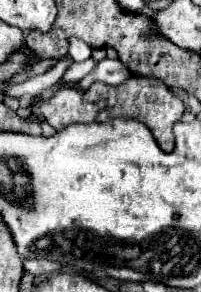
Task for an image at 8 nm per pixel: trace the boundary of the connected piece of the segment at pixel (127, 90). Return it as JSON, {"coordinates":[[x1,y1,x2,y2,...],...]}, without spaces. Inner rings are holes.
{"coordinates":[[138,77,138,79,132,79,132,81,124,81,118,87,108,87,104,83,94,83,88,91,84,91,84,99,86,101,106,99,108,101,108,109,112,113,142,121,152,131,152,135,158,141,162,151,168,153,168,151,174,149,172,127,174,127,176,121,180,121,180,117,184,113,184,105,160,79,156,79,156,77]]}

